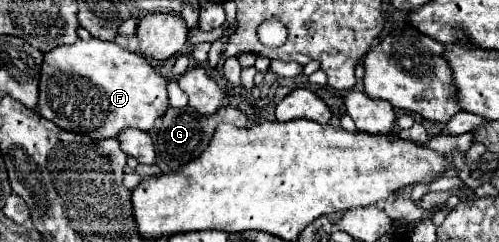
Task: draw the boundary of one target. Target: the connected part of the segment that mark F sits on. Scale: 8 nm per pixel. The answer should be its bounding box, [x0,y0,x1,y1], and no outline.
[36,39,168,139]

